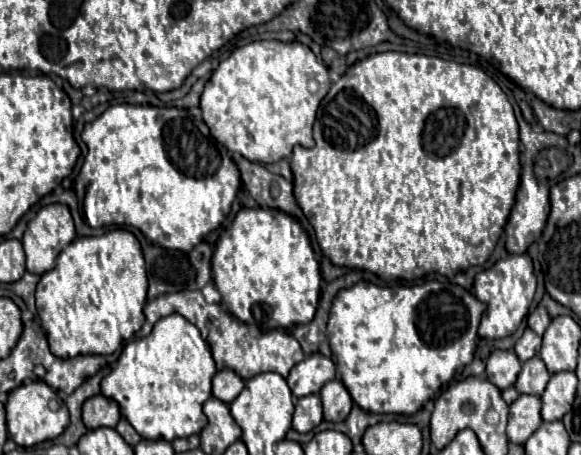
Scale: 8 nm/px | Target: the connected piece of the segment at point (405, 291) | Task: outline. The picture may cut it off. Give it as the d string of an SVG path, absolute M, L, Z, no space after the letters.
M360 281L336 295L328 341L340 379L360 409L414 415L472 361L480 317L482 303L454 283L378 287Z

